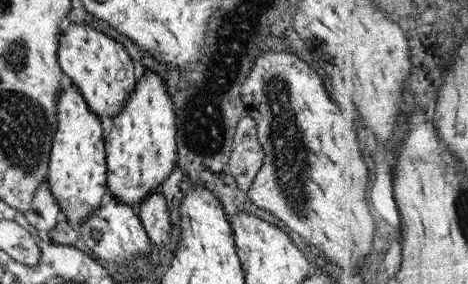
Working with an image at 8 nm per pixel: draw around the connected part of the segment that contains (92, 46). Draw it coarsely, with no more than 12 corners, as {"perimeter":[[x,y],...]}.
{"perimeter":[[65,23],[57,63],[99,120],[135,86],[121,44]]}

